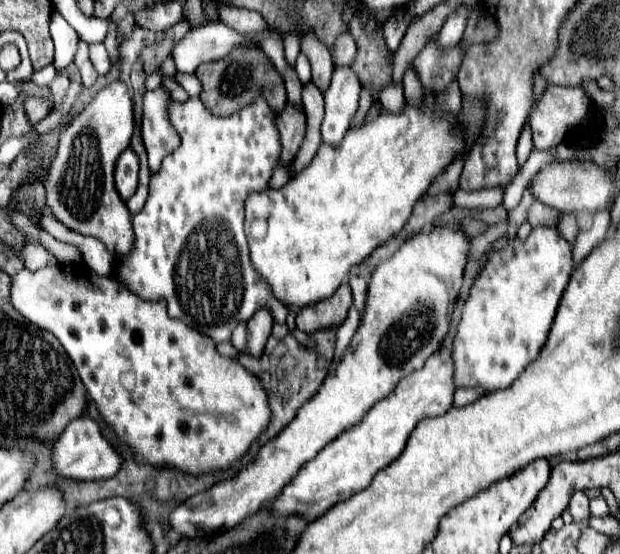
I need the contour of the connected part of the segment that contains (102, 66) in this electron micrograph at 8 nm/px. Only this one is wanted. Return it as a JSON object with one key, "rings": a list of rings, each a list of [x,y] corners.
{"rings":[[[93,43],[93,45],[89,45],[89,57],[91,57],[91,63],[95,65],[95,69],[97,69],[99,75],[107,75],[107,73],[109,73],[111,59],[109,59],[107,49],[105,49],[103,43]]]}

